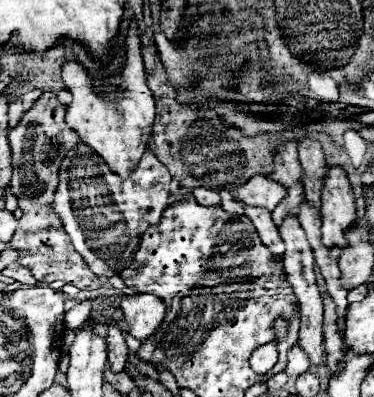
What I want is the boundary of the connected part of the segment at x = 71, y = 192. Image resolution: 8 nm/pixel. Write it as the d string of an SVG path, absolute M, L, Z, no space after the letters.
M146 148L138 166L130 172L128 178L120 178L118 174L104 170L100 176L82 178L82 180L66 180L58 182L52 202L52 212L58 214L58 218L64 224L64 230L68 232L76 252L84 258L84 262L90 266L90 270L96 276L112 276L120 274L124 268L132 264L136 246L140 242L140 234L144 234L146 224L160 222L160 214L164 206L168 206L168 188L170 188L170 172L168 168L156 158L152 148Z

